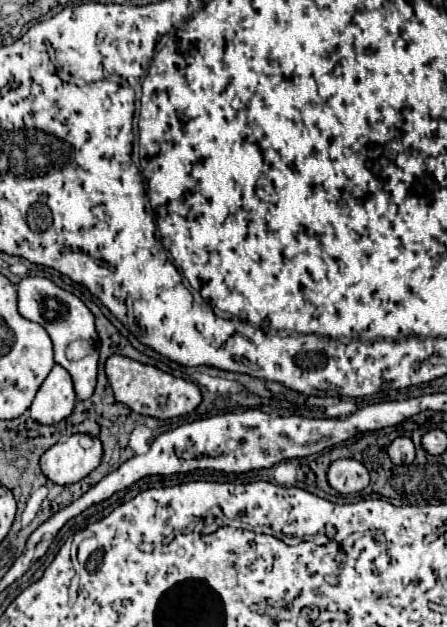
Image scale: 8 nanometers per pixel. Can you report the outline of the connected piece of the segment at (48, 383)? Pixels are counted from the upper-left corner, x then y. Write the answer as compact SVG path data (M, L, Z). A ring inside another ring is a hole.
M54 365L42 387L38 389L30 415L40 425L54 425L64 421L76 405L76 395L72 387L72 379L66 369Z

